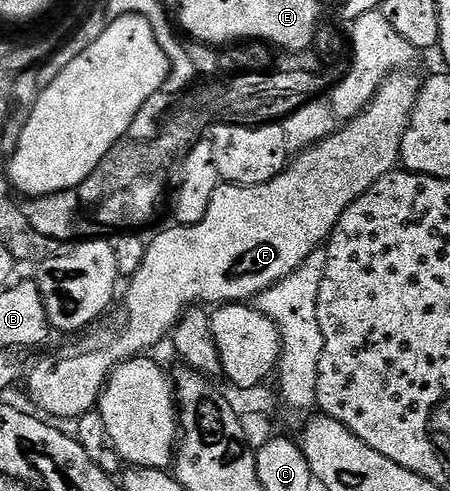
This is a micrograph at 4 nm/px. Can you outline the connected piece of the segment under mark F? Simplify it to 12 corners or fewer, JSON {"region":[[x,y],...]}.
{"region":[[423,78],[374,97],[263,185],[149,238],[126,326],[42,361],[30,393],[93,414],[120,361],[199,303],[246,303],[395,172]]}

